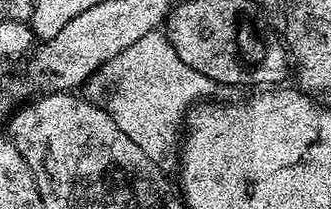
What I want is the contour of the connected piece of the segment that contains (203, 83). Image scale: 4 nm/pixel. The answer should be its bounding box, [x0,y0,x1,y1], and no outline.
[91,31,215,172]

